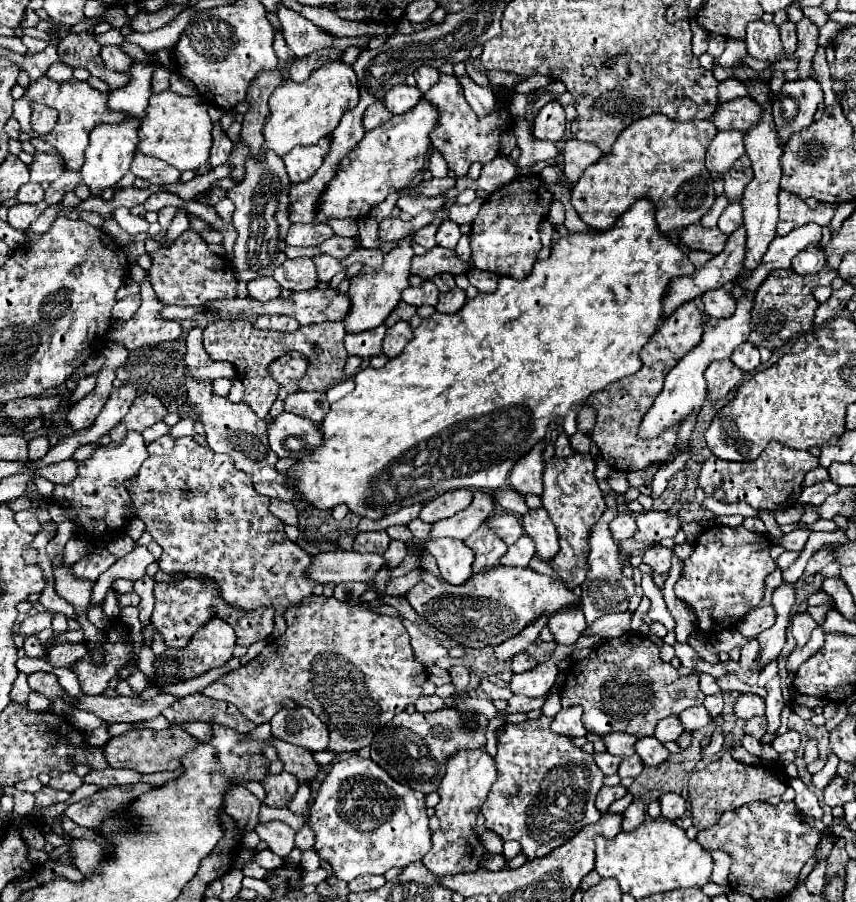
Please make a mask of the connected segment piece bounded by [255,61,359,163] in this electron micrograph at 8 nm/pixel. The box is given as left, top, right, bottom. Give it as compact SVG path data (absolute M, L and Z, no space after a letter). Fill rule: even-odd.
M333 61L323 65L321 69L313 71L313 75L303 83L285 81L283 87L279 87L271 95L271 113L269 119L265 119L263 127L263 147L259 155L255 155L255 161L263 163L267 151L275 151L279 157L287 155L295 145L315 145L321 137L331 135L337 123L341 121L341 115L357 105L359 89L355 73L349 65Z

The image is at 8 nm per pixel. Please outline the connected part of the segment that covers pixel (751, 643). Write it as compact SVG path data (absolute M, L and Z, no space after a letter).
M747 639L747 645L741 649L739 664L746 670L751 670L759 653L759 643L755 639Z

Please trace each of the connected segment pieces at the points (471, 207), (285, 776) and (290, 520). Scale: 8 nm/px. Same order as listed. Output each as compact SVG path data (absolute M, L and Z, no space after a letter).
M477 197L477 199L475 199L473 203L469 203L469 205L453 203L453 205L449 207L449 211L447 211L447 219L449 219L449 221L453 221L453 223L457 223L457 225L471 223L471 221L477 217L477 213L479 213L481 203L483 203L483 199L481 199L481 197Z
M283 771L281 775L269 775L263 781L263 789L265 789L265 805L269 807L289 807L293 795L297 793L297 779L293 779L293 775L289 775L287 771Z
M271 499L271 511L287 525L297 525L297 511L293 503L285 503L281 499Z

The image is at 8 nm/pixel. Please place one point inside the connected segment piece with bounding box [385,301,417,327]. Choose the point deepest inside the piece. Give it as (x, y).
(403, 312)

